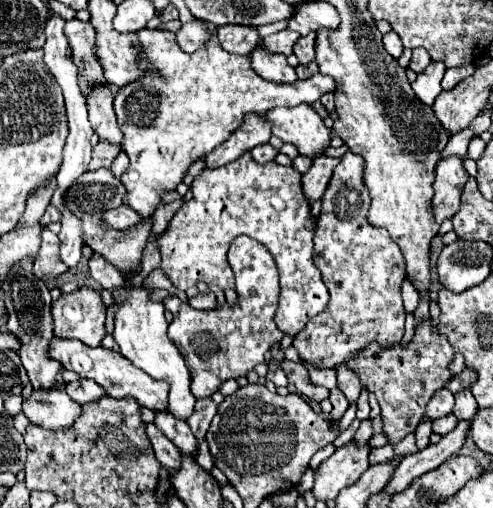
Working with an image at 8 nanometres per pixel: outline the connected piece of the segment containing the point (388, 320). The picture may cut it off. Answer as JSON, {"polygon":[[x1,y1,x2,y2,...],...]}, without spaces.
{"polygon":[[346,153,328,183,322,197,322,213,318,217,318,227,314,233,314,263,322,273,322,279,330,291,328,307,312,317,306,327,294,337,292,347,300,353,302,361,318,367,336,367,346,359,354,357,370,341,378,341,384,347,400,343,404,335,404,305,400,297,400,285,404,281,404,255,400,247,384,233,384,229,368,225,368,189,364,185,364,159,354,153]]}

